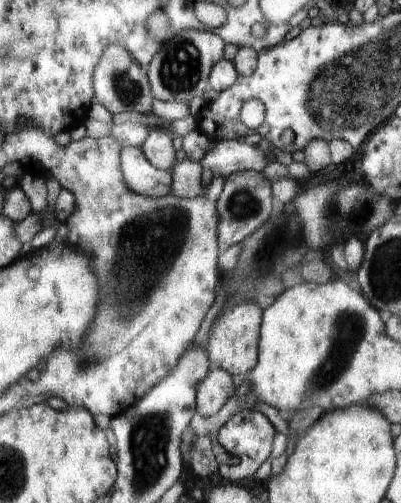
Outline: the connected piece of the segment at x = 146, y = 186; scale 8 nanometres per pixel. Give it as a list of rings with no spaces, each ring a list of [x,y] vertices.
[[[123,147],[120,163],[125,182],[132,191],[153,198],[171,194],[172,171],[153,166],[141,147]]]

